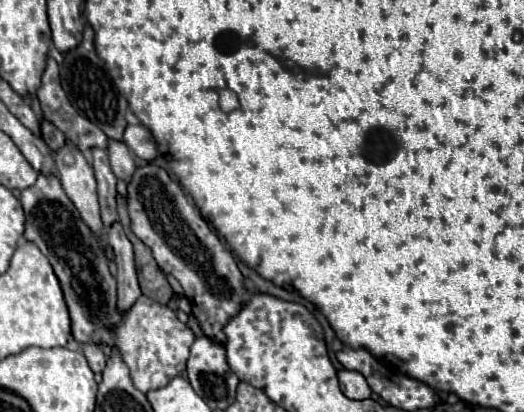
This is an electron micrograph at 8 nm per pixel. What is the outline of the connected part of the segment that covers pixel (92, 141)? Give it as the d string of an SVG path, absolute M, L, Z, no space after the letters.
M48 57L46 69L42 73L42 83L36 95L40 99L44 117L50 119L66 135L66 139L74 143L80 151L86 151L92 147L102 147L102 149L108 147L108 137L104 135L104 131L98 131L94 123L90 123L88 119L82 119L82 115L78 115L78 111L74 111L74 107L70 105L60 85L58 63L52 57Z

